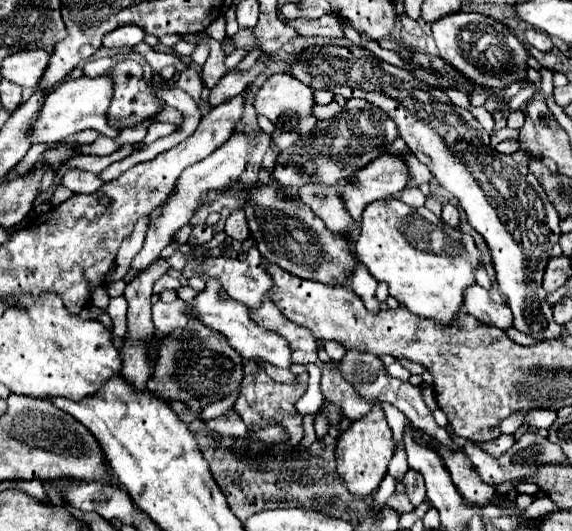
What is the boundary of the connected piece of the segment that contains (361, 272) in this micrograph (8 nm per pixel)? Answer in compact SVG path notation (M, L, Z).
M357 262L353 274L351 274L351 286L353 290L363 298L365 306L371 310L371 312L379 312L379 302L375 298L375 288L377 288L377 282L375 278L371 278L371 274L367 274L367 268Z

